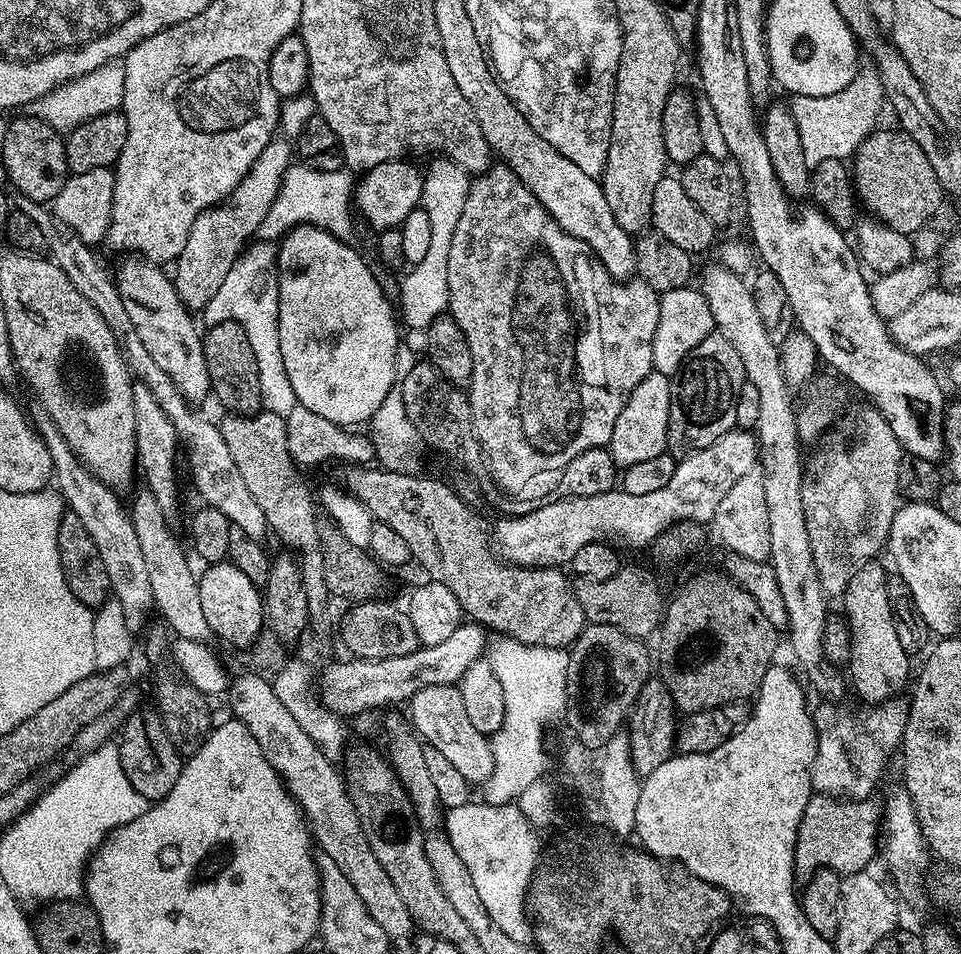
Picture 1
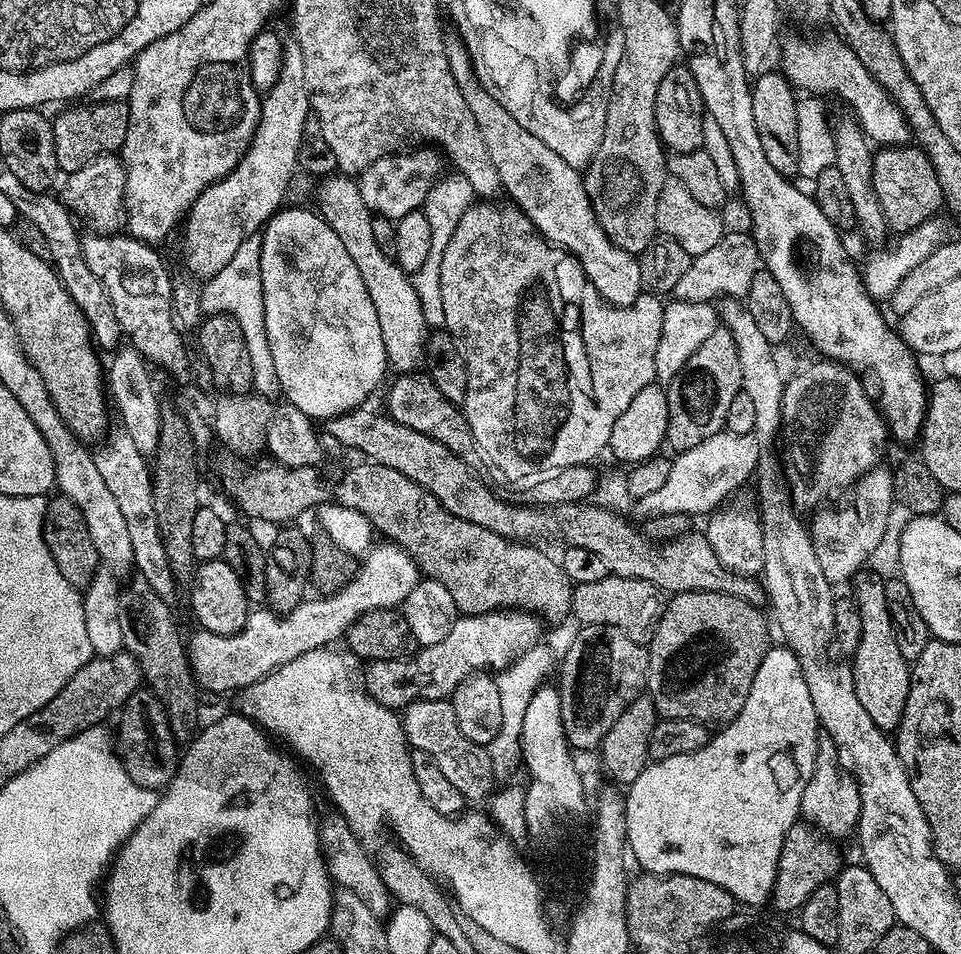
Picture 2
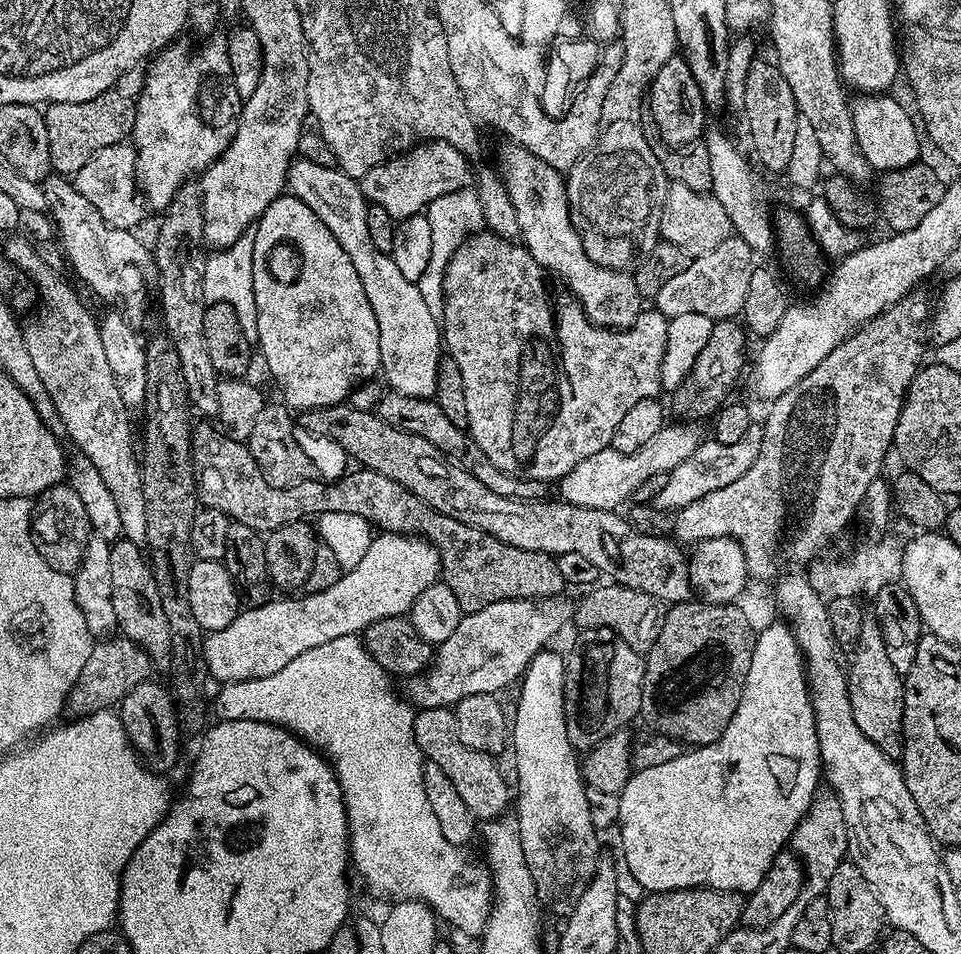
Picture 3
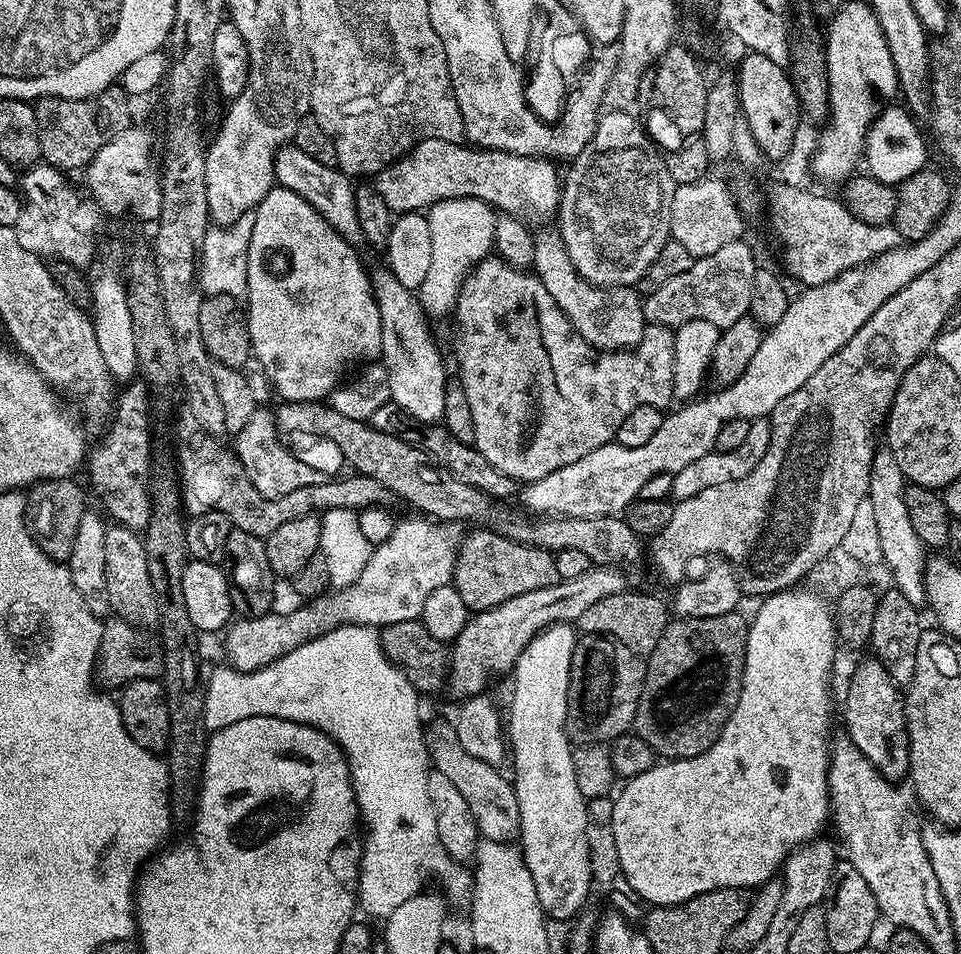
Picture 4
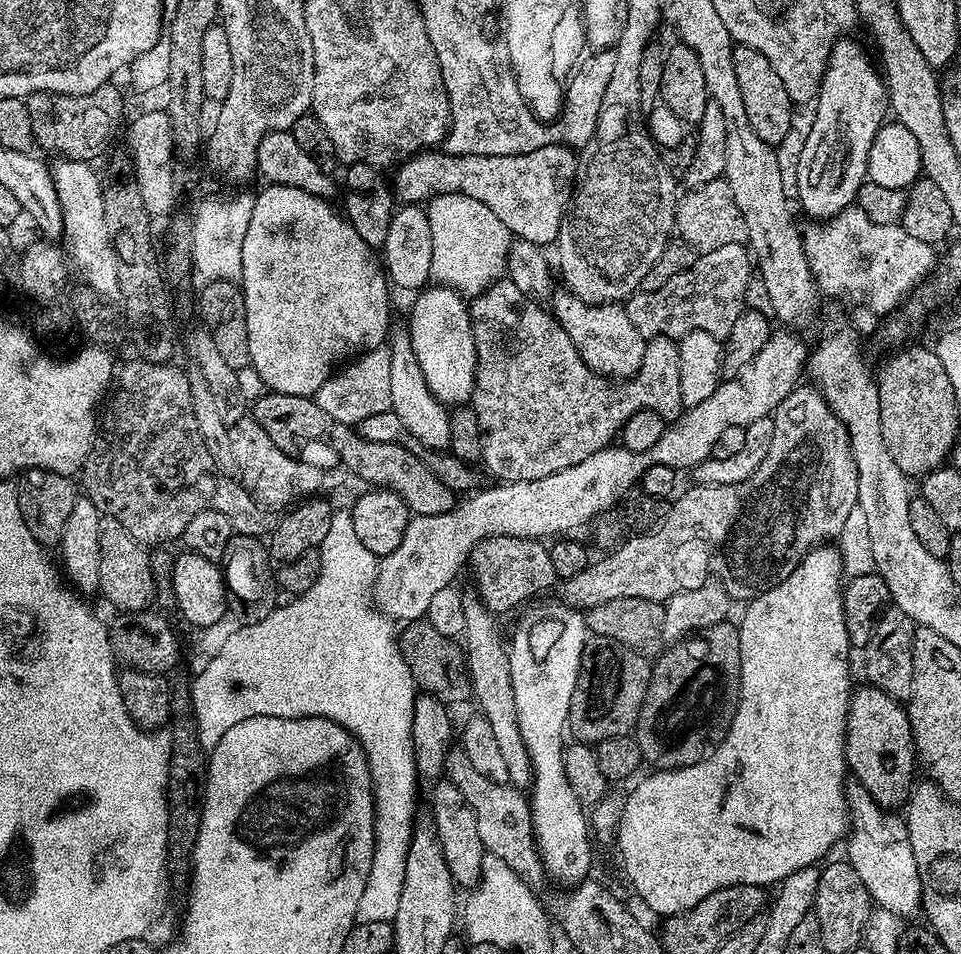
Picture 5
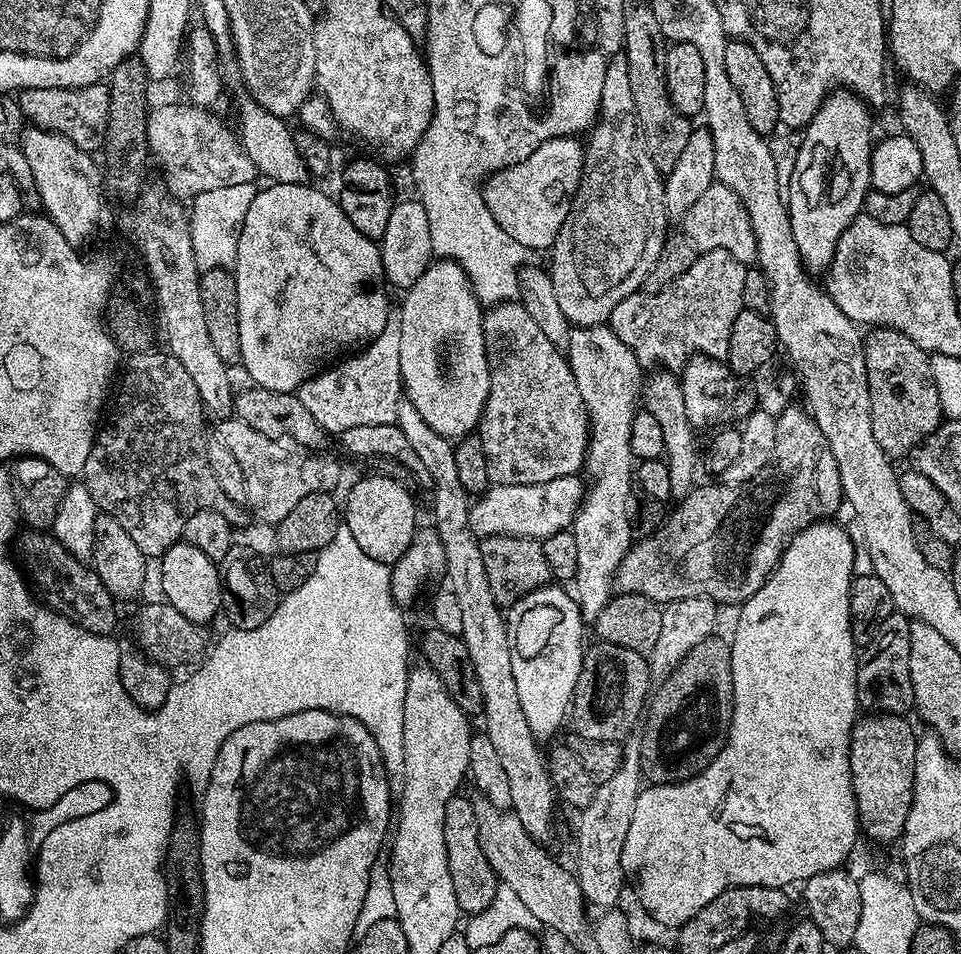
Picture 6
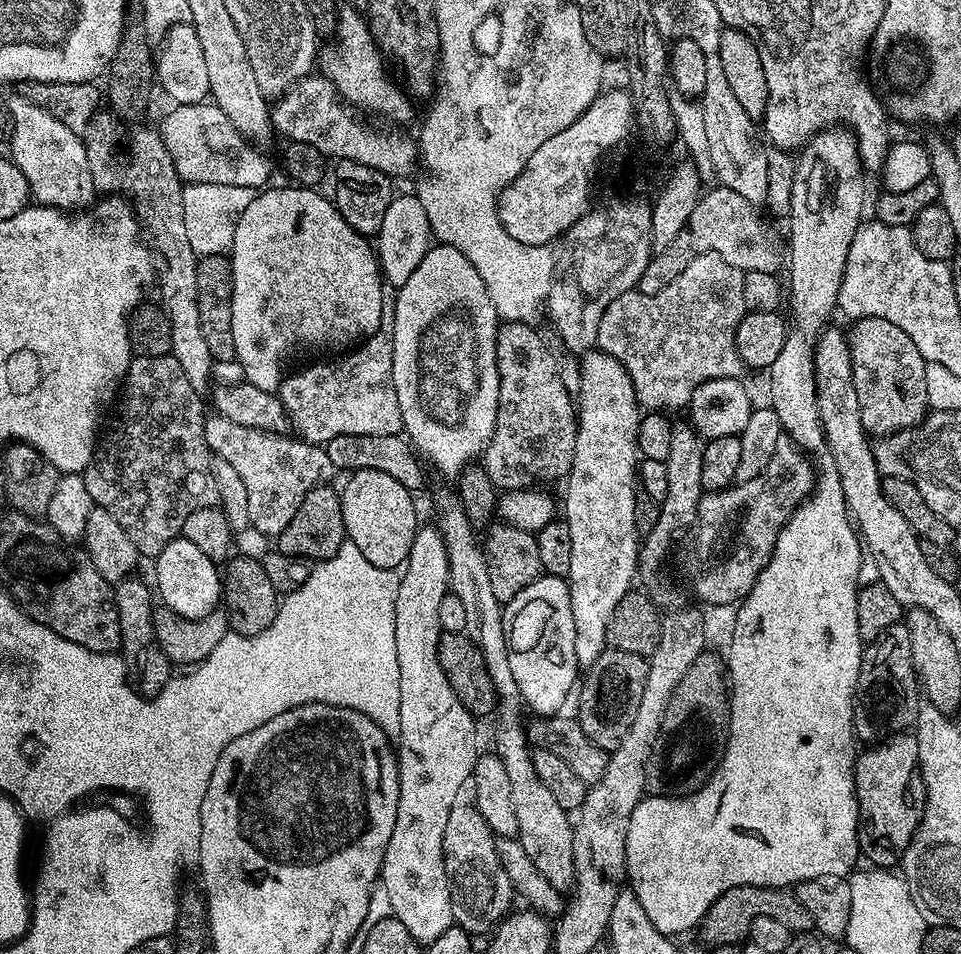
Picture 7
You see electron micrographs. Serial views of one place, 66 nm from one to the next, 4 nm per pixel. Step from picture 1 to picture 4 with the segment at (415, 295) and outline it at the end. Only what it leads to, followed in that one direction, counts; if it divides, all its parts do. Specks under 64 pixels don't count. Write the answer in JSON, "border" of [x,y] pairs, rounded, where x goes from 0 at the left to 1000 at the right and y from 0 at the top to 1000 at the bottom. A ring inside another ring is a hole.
{"border":[[[477,208],[456,211],[444,219],[443,225],[447,233],[447,283],[435,309],[442,328],[451,329],[450,327],[462,327],[465,323],[467,326],[473,320],[483,290],[499,274],[508,271],[516,254],[517,223],[499,209]]]}

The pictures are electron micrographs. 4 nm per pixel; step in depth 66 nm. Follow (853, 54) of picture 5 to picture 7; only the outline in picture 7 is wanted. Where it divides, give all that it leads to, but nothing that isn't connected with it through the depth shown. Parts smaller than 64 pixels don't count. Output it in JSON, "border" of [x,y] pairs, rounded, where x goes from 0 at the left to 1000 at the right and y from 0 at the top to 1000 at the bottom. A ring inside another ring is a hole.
{"border":[[[863,132],[856,138],[850,138],[848,143],[837,153],[831,160],[830,167],[826,172],[824,181],[824,202],[822,203],[822,224],[818,227],[820,235],[820,264],[818,260],[818,281],[820,277],[820,296],[818,291],[818,306],[822,311],[824,309],[824,323],[828,326],[828,336],[823,336],[820,346],[820,357],[814,363],[813,369],[810,370],[810,375],[805,375],[805,379],[797,387],[799,394],[799,411],[803,414],[801,426],[810,434],[812,439],[812,448],[819,456],[824,458],[824,462],[829,465],[838,475],[846,476],[845,474],[858,473],[860,466],[857,463],[857,448],[853,441],[851,434],[851,417],[849,416],[849,385],[847,384],[847,375],[849,374],[849,357],[854,348],[857,347],[862,335],[866,331],[866,326],[871,326],[871,314],[873,312],[873,301],[876,300],[877,284],[880,283],[881,266],[884,263],[884,258],[889,254],[889,245],[894,241],[899,222],[899,184],[901,186],[901,177],[895,171],[895,156],[891,150],[891,144],[881,133],[878,132]]]}

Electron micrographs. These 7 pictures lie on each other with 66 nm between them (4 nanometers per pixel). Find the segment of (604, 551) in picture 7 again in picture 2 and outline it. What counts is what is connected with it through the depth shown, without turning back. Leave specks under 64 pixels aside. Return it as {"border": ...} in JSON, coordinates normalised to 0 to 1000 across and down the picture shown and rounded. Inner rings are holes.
{"border":[[[466,40],[462,47],[464,65],[468,65],[468,78],[472,78],[472,86],[477,86],[477,94],[481,94],[481,103],[485,103],[489,119],[493,119],[493,128],[497,128],[497,136],[502,136],[506,158],[514,170],[514,178],[518,178],[521,198],[527,203],[529,201],[532,213],[545,222],[547,229],[552,229],[559,243],[571,256],[594,264],[602,273],[612,295],[619,300],[629,318],[641,323],[656,321],[668,309],[665,271],[659,265],[642,260],[633,251],[608,198],[607,183],[584,164],[576,161],[572,153],[556,145],[547,132],[539,132],[527,111],[519,109],[495,85],[495,74],[491,71],[491,62],[482,42]]]}

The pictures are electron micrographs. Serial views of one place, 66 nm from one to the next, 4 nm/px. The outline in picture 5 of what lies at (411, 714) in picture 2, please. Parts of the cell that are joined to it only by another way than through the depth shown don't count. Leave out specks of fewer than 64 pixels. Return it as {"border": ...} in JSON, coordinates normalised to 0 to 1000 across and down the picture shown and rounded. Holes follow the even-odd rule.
{"border":[[[470,786],[466,790],[464,802],[465,817],[485,835],[485,841],[493,845],[493,853],[497,857],[497,878],[502,878],[502,887],[505,894],[510,897],[522,899],[531,912],[535,912],[543,919],[547,926],[558,929],[562,921],[567,921],[566,906],[562,901],[562,893],[558,890],[558,875],[554,872],[554,844],[550,835],[540,826],[533,825],[532,822],[516,822],[504,811],[497,811],[493,803],[489,803],[489,795],[481,786]]]}

